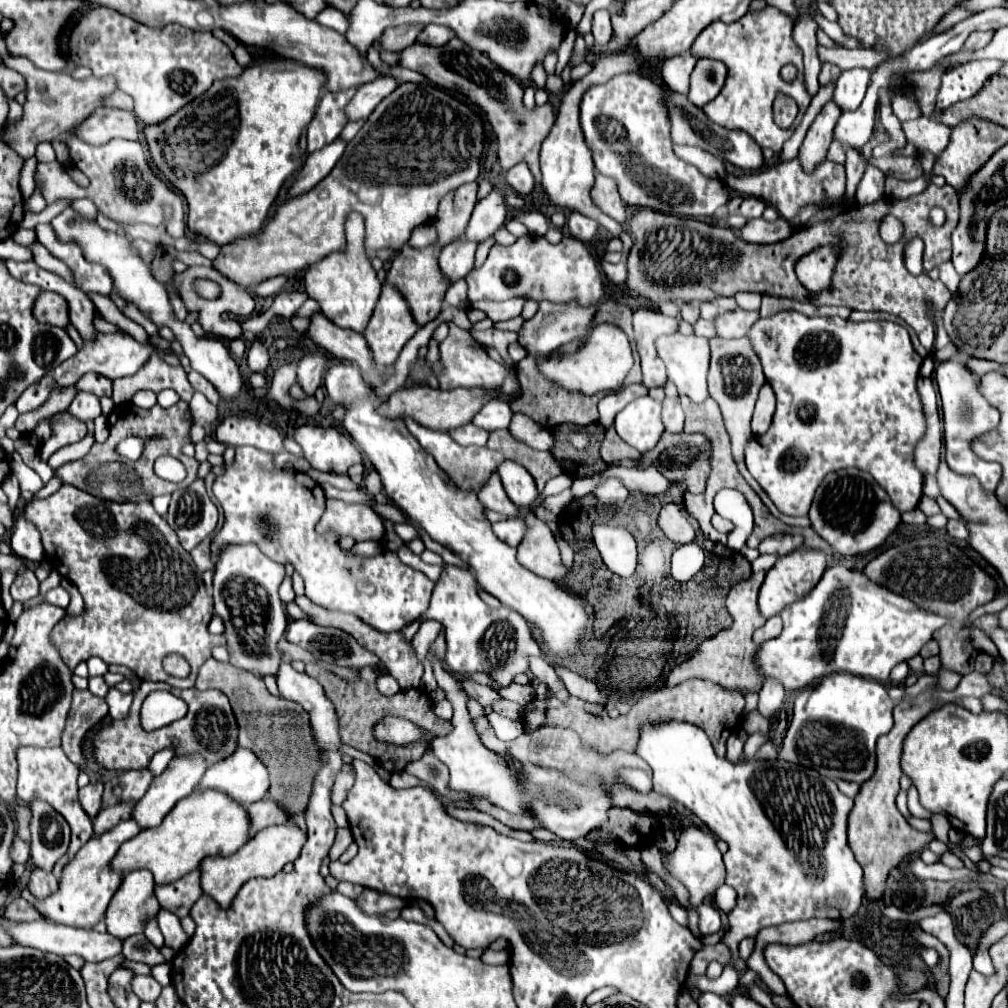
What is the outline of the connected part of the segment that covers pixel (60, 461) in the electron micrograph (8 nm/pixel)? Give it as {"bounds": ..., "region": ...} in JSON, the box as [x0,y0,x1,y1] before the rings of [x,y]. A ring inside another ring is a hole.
{"bounds":[48,432,95,470],"region":[[[89,432],[89,434],[87,434],[87,436],[79,442],[79,444],[65,446],[65,448],[61,448],[59,452],[51,454],[48,464],[53,470],[56,470],[65,463],[73,462],[73,460],[79,460],[79,458],[83,458],[83,456],[91,450],[91,446],[93,446],[93,444],[95,444],[95,438],[93,438],[93,434]]]}

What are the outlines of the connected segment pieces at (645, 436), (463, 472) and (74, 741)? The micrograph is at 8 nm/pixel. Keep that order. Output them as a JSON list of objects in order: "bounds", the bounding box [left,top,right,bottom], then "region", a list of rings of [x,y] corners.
[{"bounds":[615,396,665,454],"region":[[[641,396],[627,404],[615,418],[617,434],[641,454],[655,448],[665,426],[661,420],[661,402],[651,396]]]},{"bounds":[405,416,505,492],"region":[[[405,416],[405,426],[407,430],[417,438],[417,442],[423,446],[425,452],[429,452],[437,466],[451,478],[451,482],[455,486],[459,486],[461,490],[467,490],[467,492],[479,492],[491,478],[491,474],[495,474],[499,470],[499,466],[505,462],[505,456],[499,452],[499,450],[491,450],[487,446],[479,448],[479,446],[459,446],[445,430],[431,430],[431,428],[425,428],[421,424],[417,424],[415,420],[407,418]]]},{"bounds":[63,690,109,766],"region":[[[89,690],[73,694],[73,706],[67,716],[67,726],[63,732],[63,752],[75,766],[85,764],[83,756],[83,742],[93,726],[97,726],[101,720],[105,720],[109,714],[109,706],[103,698],[93,696]]]}]

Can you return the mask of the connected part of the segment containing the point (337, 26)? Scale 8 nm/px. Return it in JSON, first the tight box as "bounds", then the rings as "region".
{"bounds":[315,6,347,34],"region":[[[327,6],[315,20],[321,22],[321,26],[325,26],[325,28],[333,28],[333,30],[337,30],[337,32],[341,32],[341,34],[347,30],[345,14],[339,12],[339,10],[333,8],[333,6]]]}

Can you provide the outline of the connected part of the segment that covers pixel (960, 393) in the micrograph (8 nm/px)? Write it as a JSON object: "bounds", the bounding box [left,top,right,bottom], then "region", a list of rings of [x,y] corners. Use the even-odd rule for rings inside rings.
{"bounds":[935,360,1001,494],"region":[[[947,360],[937,364],[935,380],[939,384],[941,406],[943,406],[943,422],[945,422],[945,448],[947,448],[947,464],[951,470],[963,476],[975,476],[987,494],[995,494],[1001,482],[1001,466],[997,462],[987,462],[979,458],[971,450],[971,442],[985,432],[991,432],[999,424],[999,412],[979,394],[979,376],[975,376],[965,362]]]}

